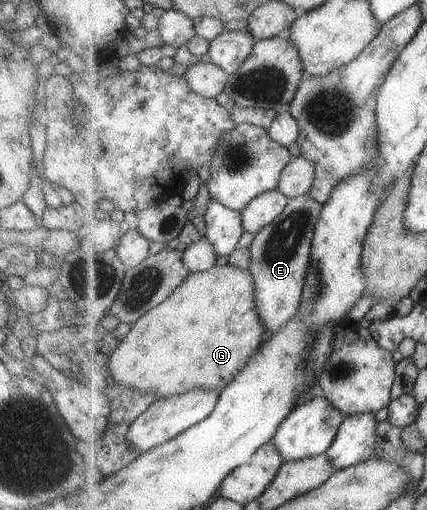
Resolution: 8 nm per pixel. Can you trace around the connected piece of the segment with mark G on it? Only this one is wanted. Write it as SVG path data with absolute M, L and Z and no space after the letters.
M227 264L190 274L162 304L149 310L133 324L120 346L111 353L113 377L133 391L145 395L152 393L157 400L180 396L194 389L227 387L258 352L267 332L255 292L255 276L250 269Z

